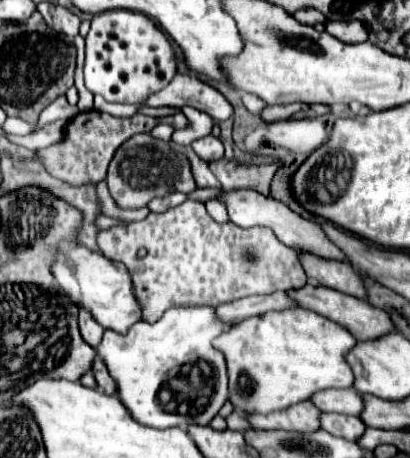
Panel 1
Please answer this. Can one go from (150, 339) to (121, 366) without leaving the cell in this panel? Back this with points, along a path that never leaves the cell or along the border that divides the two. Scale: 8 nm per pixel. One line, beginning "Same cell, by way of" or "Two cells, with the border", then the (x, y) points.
Same cell, by way of (135, 348)

